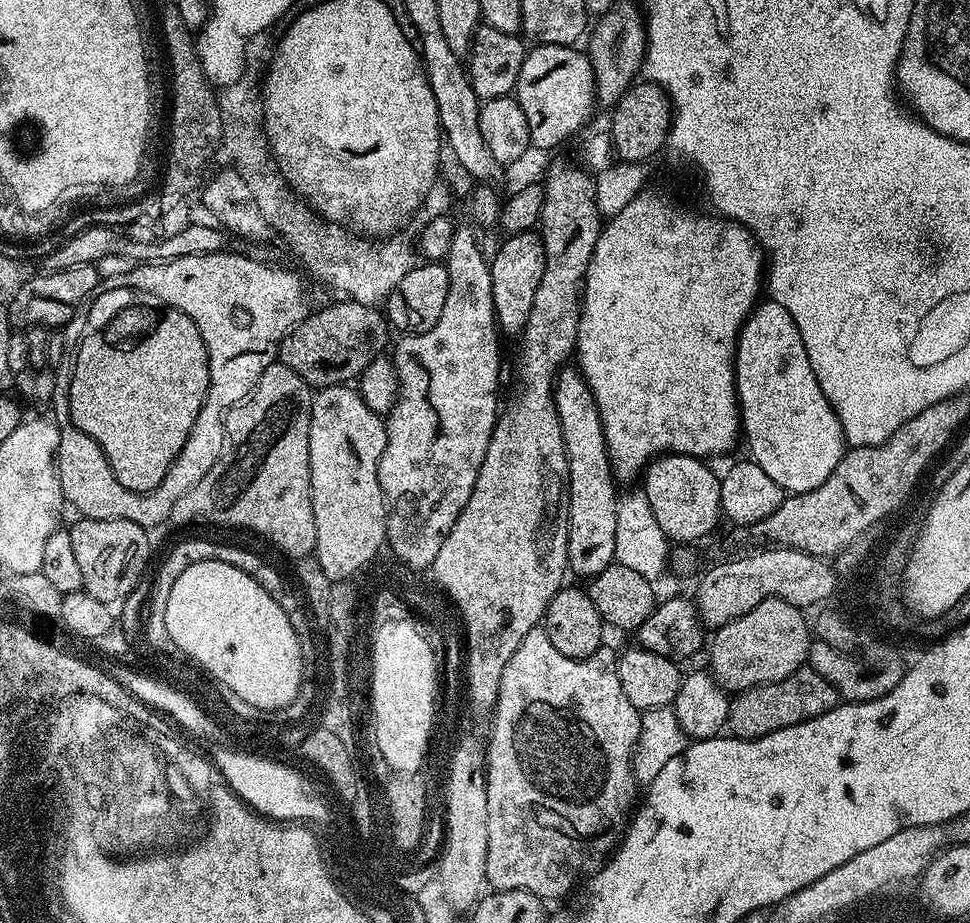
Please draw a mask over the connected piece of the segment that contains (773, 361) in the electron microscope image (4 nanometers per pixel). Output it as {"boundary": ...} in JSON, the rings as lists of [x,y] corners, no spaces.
{"boundary":[[[770,298],[757,303],[740,327],[734,367],[742,432],[746,440],[748,436],[748,448],[753,452],[754,463],[762,466],[762,470],[766,470],[766,474],[770,474],[770,478],[774,478],[785,493],[809,492],[822,486],[822,482],[830,478],[834,466],[838,466],[844,457],[846,441],[838,414],[818,386],[802,334],[798,334],[798,326],[794,326],[794,318],[790,318],[786,306],[778,306],[778,302]]]}

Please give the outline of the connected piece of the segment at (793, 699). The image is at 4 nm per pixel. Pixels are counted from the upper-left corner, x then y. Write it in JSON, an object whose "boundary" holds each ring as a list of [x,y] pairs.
{"boundary":[[[805,666],[794,670],[794,674],[778,682],[754,686],[744,692],[735,693],[728,706],[726,728],[739,740],[762,738],[779,728],[794,726],[810,718],[818,718],[818,714],[826,714],[841,703],[841,700],[841,694],[833,684],[826,682],[826,678],[822,678],[822,674],[818,674],[810,666]]]}

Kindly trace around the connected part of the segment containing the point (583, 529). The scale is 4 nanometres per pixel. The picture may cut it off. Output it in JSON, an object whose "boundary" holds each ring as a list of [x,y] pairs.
{"boundary":[[[564,366],[556,373],[552,397],[558,410],[558,422],[562,426],[562,438],[568,459],[566,477],[568,559],[566,564],[578,575],[591,578],[602,574],[602,570],[606,570],[606,566],[613,564],[616,558],[614,533],[618,519],[616,513],[618,484],[612,474],[612,464],[608,460],[608,447],[596,399],[590,386],[575,367]]]}

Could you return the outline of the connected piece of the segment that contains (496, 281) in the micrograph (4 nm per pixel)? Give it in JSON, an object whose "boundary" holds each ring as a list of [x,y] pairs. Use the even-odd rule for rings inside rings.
{"boundary":[[[539,231],[514,232],[507,237],[508,241],[491,257],[492,266],[492,298],[496,311],[496,323],[505,337],[519,337],[526,326],[526,318],[530,318],[530,306],[534,306],[534,294],[538,294],[538,282],[542,282],[542,270],[546,266],[544,243]]]}

